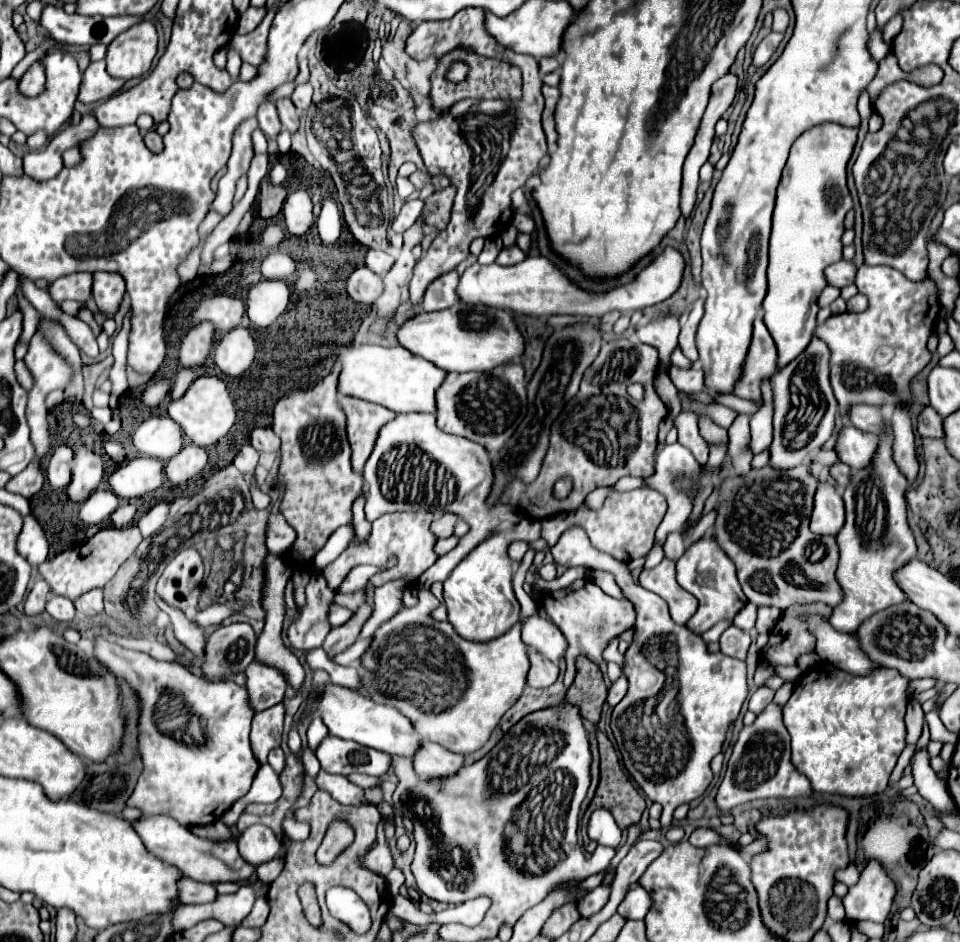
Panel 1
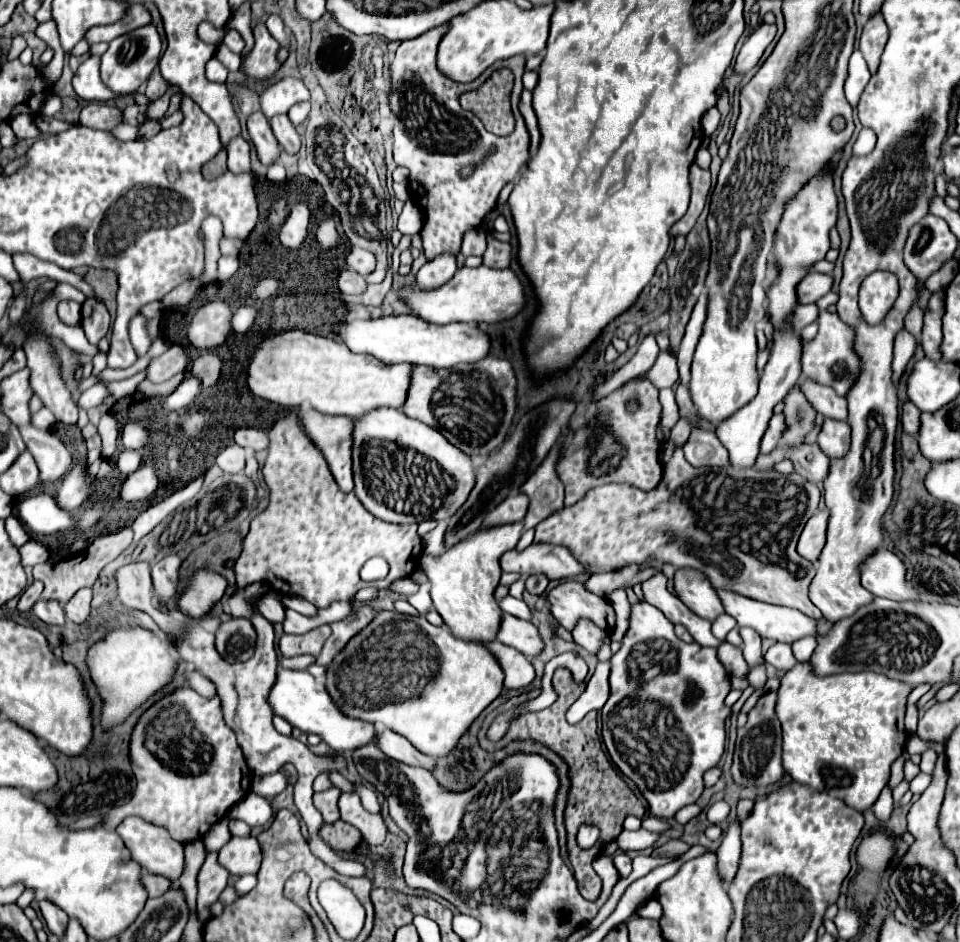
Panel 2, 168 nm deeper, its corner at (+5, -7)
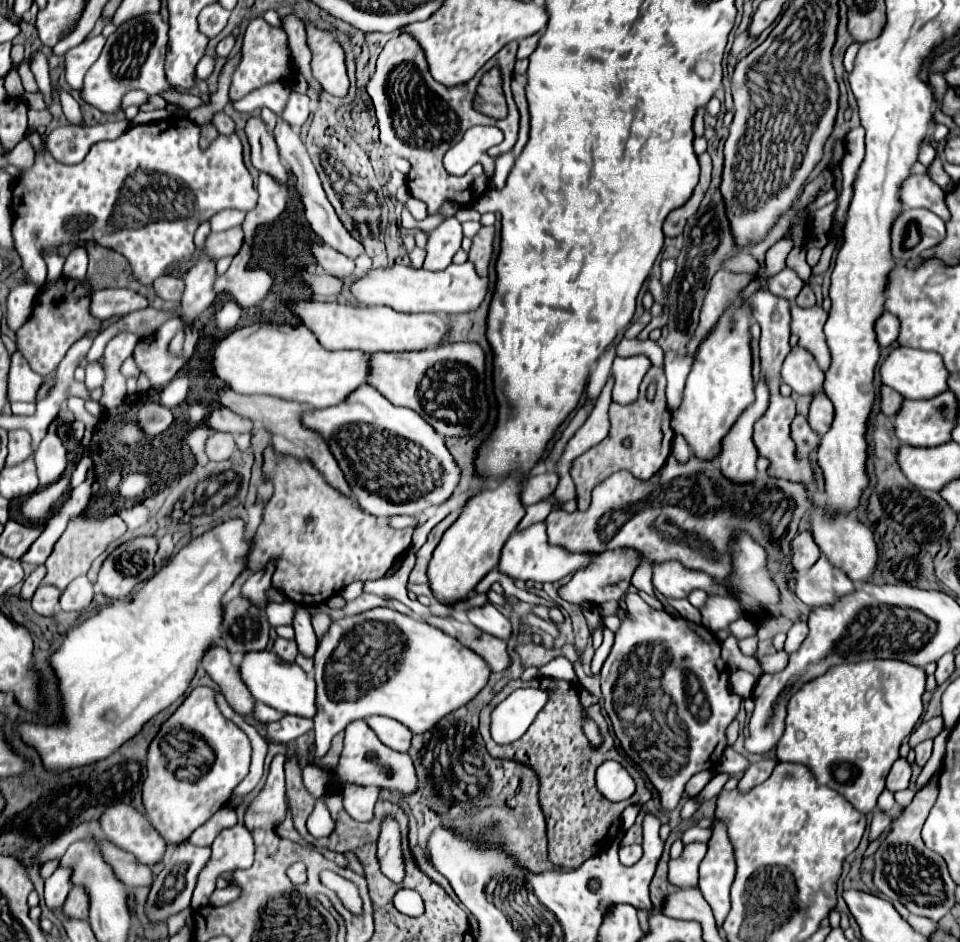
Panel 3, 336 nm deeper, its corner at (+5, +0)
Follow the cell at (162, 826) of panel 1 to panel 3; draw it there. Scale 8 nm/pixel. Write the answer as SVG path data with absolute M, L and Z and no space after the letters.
M117 803L115 807L109 807L101 815L101 831L105 839L121 847L123 851L133 853L139 863L155 865L161 863L167 851L167 841L151 823L145 819L143 813L139 813L135 807Z

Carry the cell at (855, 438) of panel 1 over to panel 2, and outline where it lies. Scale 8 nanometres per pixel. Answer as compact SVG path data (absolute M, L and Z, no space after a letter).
M825 418L817 436L817 444L829 458L839 458L839 454L847 454L847 446L851 442L849 432L851 428L847 422Z

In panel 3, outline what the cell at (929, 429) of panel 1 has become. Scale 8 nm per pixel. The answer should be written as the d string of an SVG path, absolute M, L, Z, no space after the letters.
M891 387L881 389L881 411L887 417L895 417L901 405L903 405L903 395L899 395L897 391L891 391Z

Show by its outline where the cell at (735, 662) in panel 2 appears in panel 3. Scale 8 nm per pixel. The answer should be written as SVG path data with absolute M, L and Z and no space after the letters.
M735 671L731 677L729 677L729 683L731 683L731 691L735 691L737 695L741 695L743 699L747 699L747 697L751 697L751 691L753 691L753 687L755 687L755 677L751 675L751 673L747 673L747 671Z

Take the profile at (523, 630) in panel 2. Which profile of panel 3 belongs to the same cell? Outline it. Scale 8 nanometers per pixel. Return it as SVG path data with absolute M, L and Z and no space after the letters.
M485 603L483 607L475 607L471 611L467 611L467 617L473 625L477 625L479 629L507 641L511 637L511 621L493 605L493 603Z

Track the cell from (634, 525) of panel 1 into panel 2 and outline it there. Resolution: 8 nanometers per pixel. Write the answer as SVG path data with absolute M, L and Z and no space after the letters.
M675 448L665 472L663 482L649 492L629 484L605 484L589 490L583 502L567 506L539 522L535 528L535 542L567 546L581 562L591 562L591 566L615 566L615 570L627 564L645 562L647 558L657 558L675 568L703 572L715 588L731 590L767 604L795 608L811 618L823 616L807 598L815 566L799 558L795 550L803 522L807 520L807 510L799 512L795 508L819 504L819 490L815 484L799 478L799 474L779 474L775 470L741 470L733 466L695 468L685 460L681 448Z

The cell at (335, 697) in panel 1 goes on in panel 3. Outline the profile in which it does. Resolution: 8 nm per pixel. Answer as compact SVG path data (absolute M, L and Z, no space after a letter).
M259 651L259 653L247 653L241 661L241 677L253 697L281 713L287 715L299 715L313 719L317 715L317 691L315 691L315 679L307 675L297 663L287 663L279 659L273 651Z

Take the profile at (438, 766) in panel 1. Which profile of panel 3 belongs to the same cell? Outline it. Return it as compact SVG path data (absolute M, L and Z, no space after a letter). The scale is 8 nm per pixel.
M369 717L367 723L375 731L375 735L381 739L383 745L387 745L399 753L407 753L411 749L411 737L413 735L399 721L389 719L389 717Z

